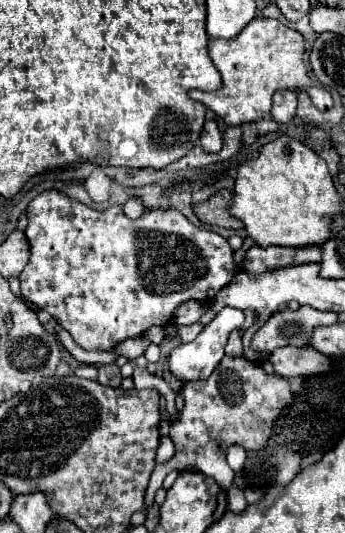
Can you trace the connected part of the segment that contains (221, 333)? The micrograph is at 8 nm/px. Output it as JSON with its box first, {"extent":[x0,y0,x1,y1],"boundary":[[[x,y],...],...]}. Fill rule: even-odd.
{"extent":[168,306,244,380],"boundary":[[[224,306],[216,314],[216,318],[204,326],[204,330],[196,336],[196,340],[192,340],[188,344],[180,344],[178,348],[174,348],[170,352],[168,362],[170,362],[172,374],[178,376],[180,380],[204,380],[204,378],[208,378],[224,356],[224,346],[228,342],[230,332],[242,328],[242,324],[244,324],[244,312],[238,308],[232,308],[232,306]]]}

